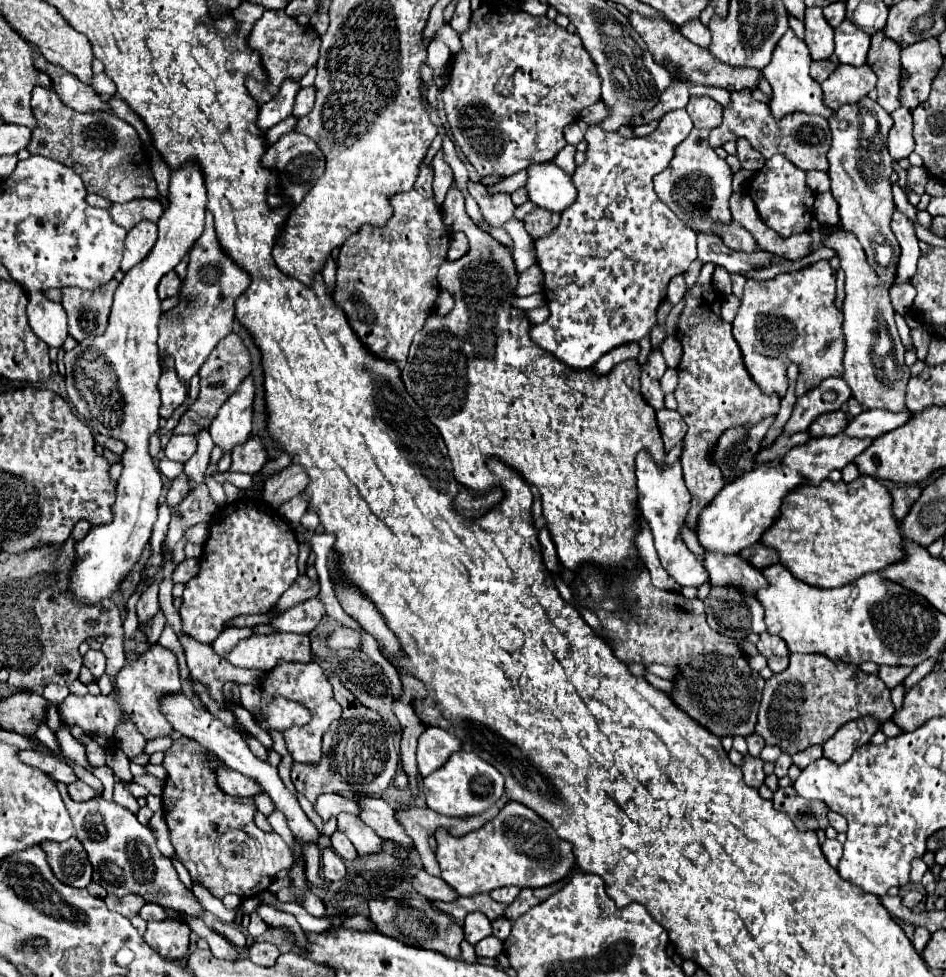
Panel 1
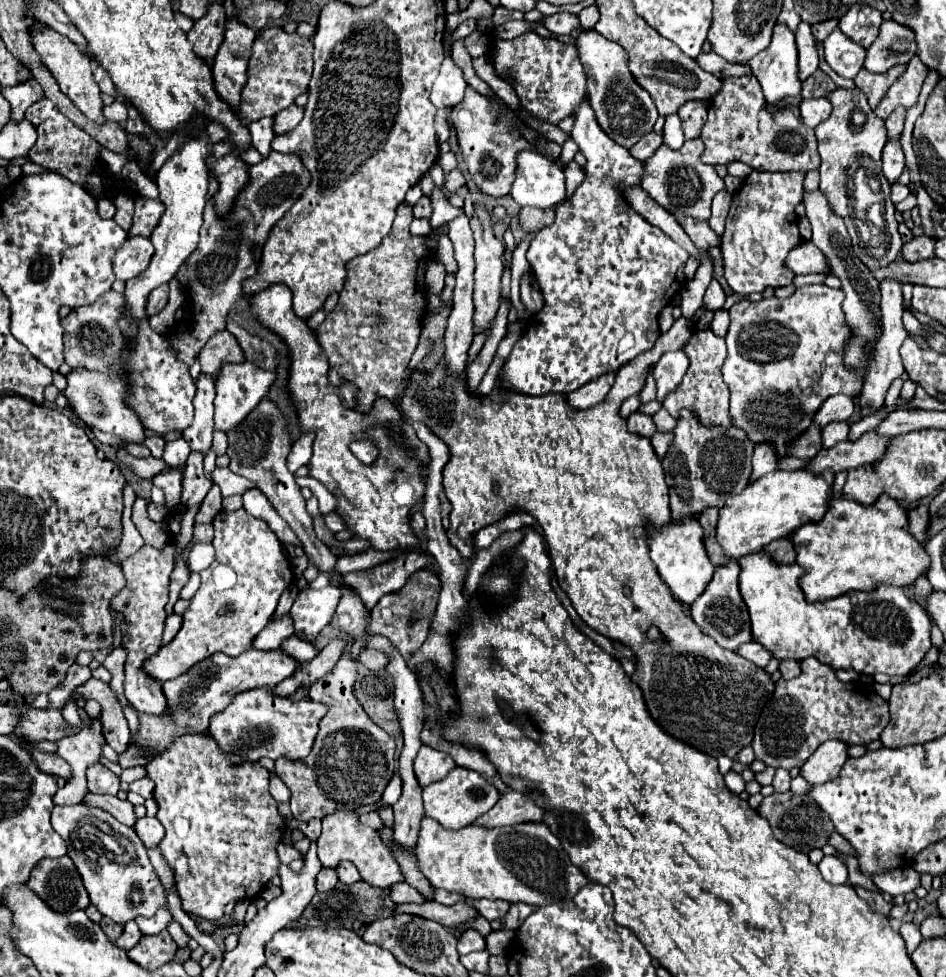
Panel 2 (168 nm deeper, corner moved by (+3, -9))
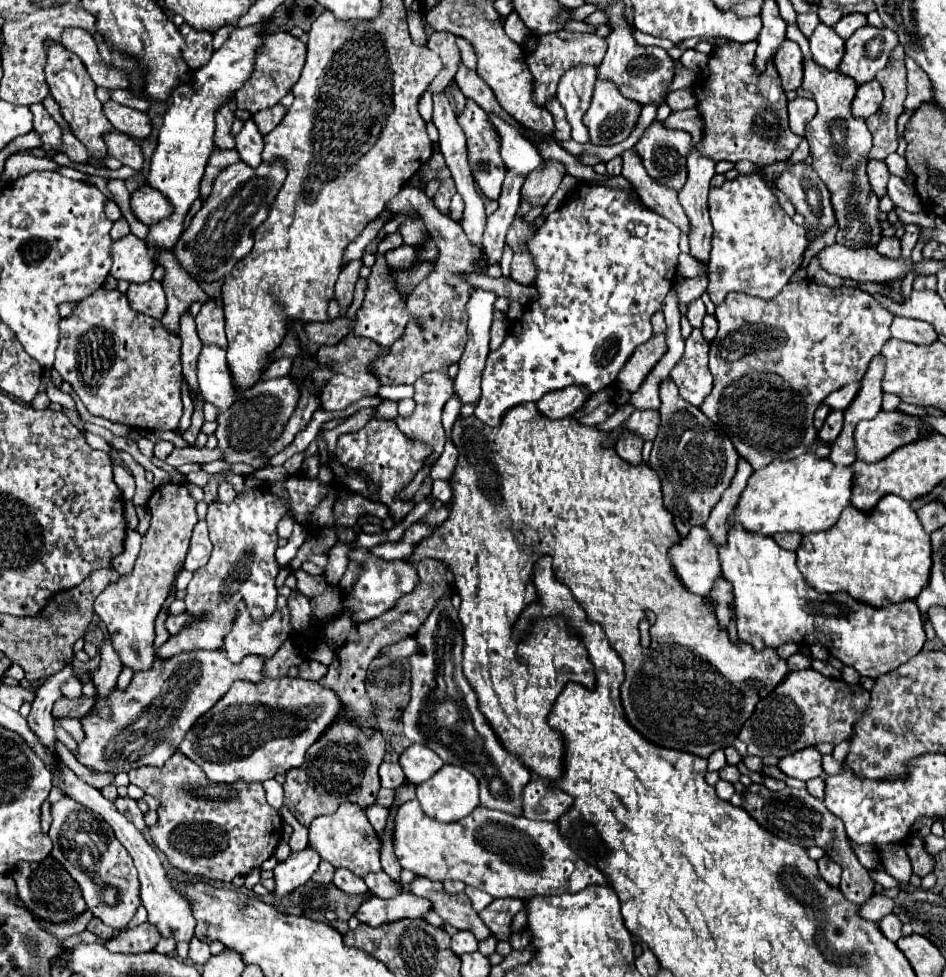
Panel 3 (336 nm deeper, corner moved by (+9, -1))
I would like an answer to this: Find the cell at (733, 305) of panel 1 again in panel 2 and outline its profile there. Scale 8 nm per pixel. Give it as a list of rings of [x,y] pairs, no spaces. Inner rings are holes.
[[[718,309],[714,311],[714,319],[712,319],[712,331],[716,331],[716,335],[724,337],[726,331],[728,331],[728,325],[730,325],[730,317],[728,317],[728,311],[726,309]]]

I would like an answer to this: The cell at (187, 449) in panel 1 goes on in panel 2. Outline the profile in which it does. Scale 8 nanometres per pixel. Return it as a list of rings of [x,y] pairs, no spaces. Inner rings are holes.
[[[176,439],[176,441],[168,441],[168,443],[166,443],[162,459],[164,459],[166,465],[170,465],[170,467],[184,467],[188,455],[190,455],[188,443],[186,443],[184,439]]]

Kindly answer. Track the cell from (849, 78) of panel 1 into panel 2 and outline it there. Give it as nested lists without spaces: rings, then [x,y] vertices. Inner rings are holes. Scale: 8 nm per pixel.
[[[820,97],[820,99],[804,99],[800,103],[800,113],[802,113],[802,121],[804,125],[808,127],[816,127],[820,125],[822,121],[828,119],[832,111],[832,103],[826,99],[826,97]]]

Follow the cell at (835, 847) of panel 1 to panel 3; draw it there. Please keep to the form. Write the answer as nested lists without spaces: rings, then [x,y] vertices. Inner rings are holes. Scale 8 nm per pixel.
[[[824,855],[824,857],[818,861],[818,867],[820,867],[820,875],[822,875],[822,879],[826,879],[828,885],[834,885],[834,887],[840,885],[842,869],[840,869],[834,861],[830,861],[830,859]]]

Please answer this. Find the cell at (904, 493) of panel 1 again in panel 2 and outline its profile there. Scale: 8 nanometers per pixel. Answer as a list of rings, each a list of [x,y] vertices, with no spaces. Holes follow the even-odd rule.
[[[918,505],[916,509],[908,511],[908,531],[920,541],[926,541],[926,527],[928,527],[928,507],[926,505]]]

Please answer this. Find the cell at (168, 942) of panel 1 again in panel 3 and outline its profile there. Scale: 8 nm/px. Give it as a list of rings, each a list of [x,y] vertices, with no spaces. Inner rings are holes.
[[[144,923],[132,929],[116,931],[112,939],[106,941],[106,949],[114,953],[148,953],[154,949],[158,941],[158,931],[154,933],[154,927],[150,927],[150,923]]]

